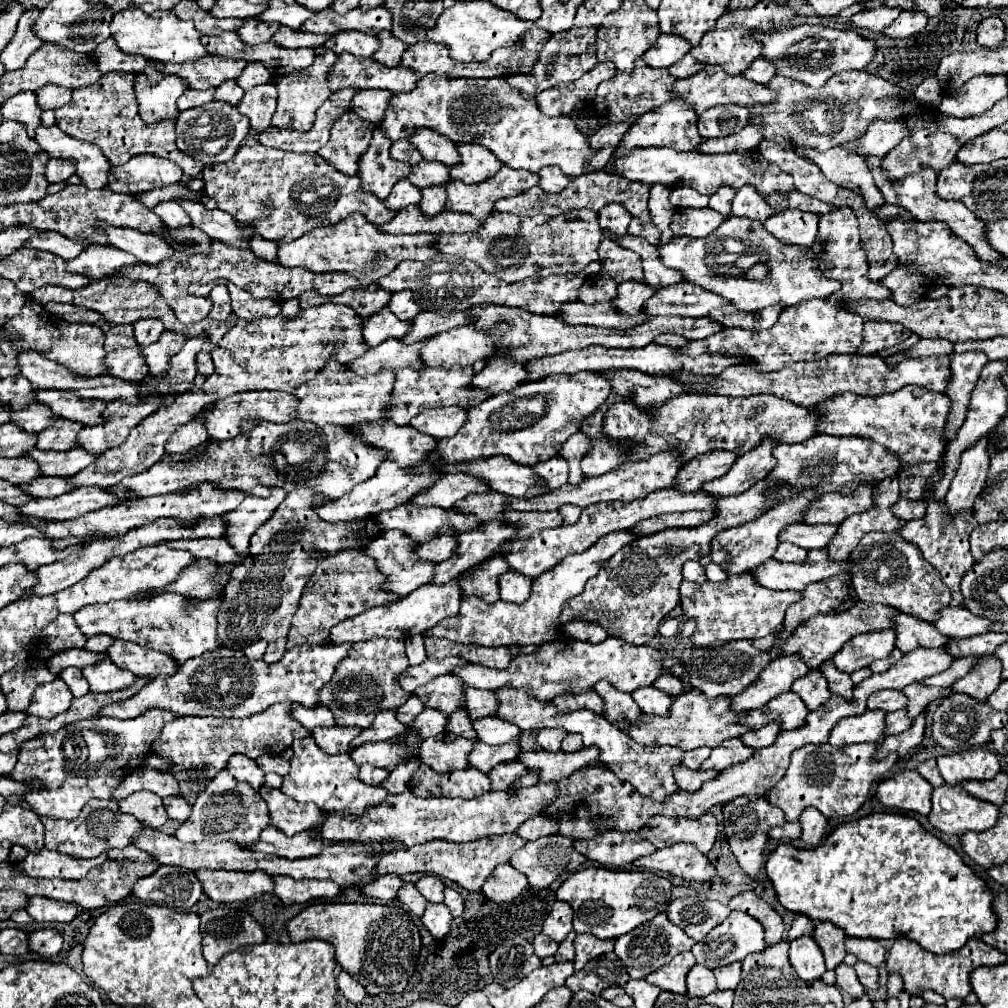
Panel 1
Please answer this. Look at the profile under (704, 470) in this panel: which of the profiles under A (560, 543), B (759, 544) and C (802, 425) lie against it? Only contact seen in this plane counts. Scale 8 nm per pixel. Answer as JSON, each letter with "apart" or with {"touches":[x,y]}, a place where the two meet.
{"A":{"touches":[687,491]},"B":"apart","C":{"touches":[715,449]}}

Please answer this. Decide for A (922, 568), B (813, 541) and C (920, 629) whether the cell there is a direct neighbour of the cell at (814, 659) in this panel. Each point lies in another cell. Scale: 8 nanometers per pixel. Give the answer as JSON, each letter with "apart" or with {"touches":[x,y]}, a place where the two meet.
{"A":{"touches":[880,603]},"B":"apart","C":{"touches":[893,619]}}

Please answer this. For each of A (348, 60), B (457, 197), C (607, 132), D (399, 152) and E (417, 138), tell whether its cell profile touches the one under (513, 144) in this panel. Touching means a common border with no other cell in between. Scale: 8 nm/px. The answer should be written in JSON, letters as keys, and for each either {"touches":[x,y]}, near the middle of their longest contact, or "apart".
{"A":{"touches":[408,90]},"B":{"touches":[519,169]},"C":{"touches":[593,148]},"D":{"touches":[400,139]},"E":{"touches":[434,131]}}

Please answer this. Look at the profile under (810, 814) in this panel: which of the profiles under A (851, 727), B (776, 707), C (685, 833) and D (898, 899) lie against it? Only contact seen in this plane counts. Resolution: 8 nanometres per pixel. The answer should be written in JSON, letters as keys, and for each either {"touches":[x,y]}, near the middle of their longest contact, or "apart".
{"A":"apart","B":"apart","C":"apart","D":{"touches":[819,844]}}

